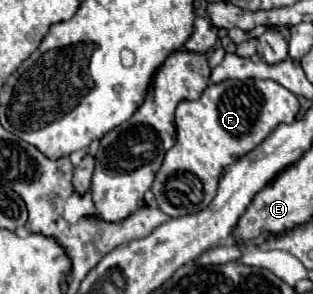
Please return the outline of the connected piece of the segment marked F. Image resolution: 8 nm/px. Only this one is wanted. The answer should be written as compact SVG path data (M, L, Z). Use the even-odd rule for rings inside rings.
M269 79L211 83L197 101L181 101L175 111L177 143L165 155L159 177L151 187L159 209L169 217L205 209L217 193L221 171L261 145L281 123L293 123L297 113L297 97Z

